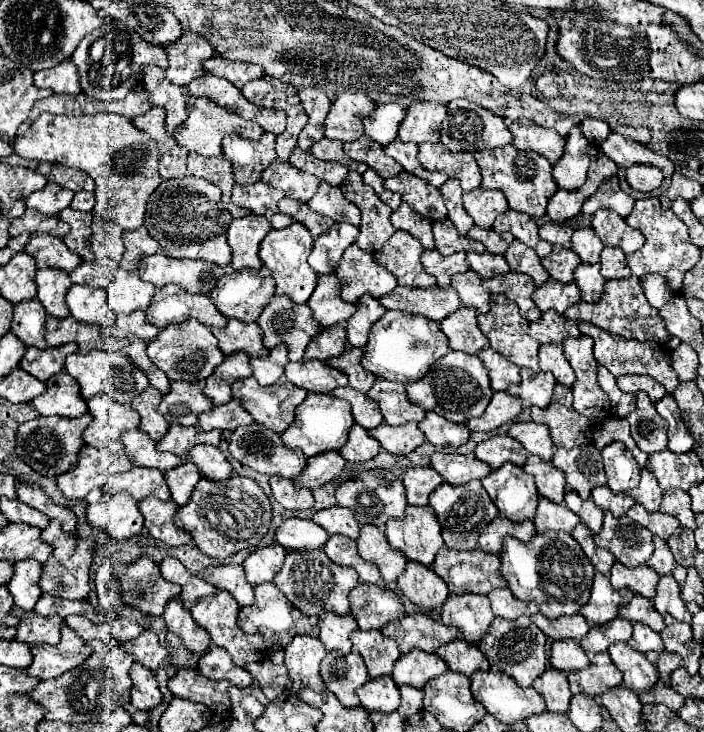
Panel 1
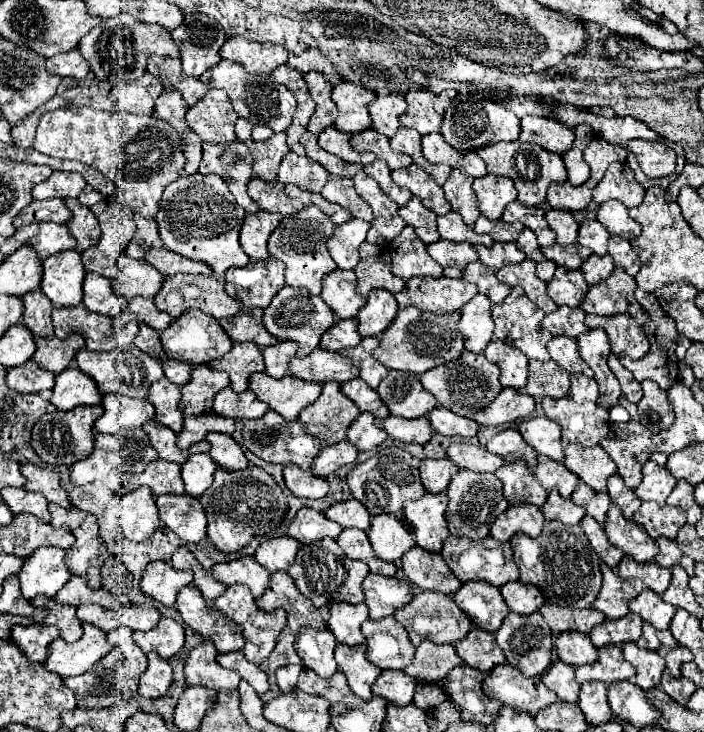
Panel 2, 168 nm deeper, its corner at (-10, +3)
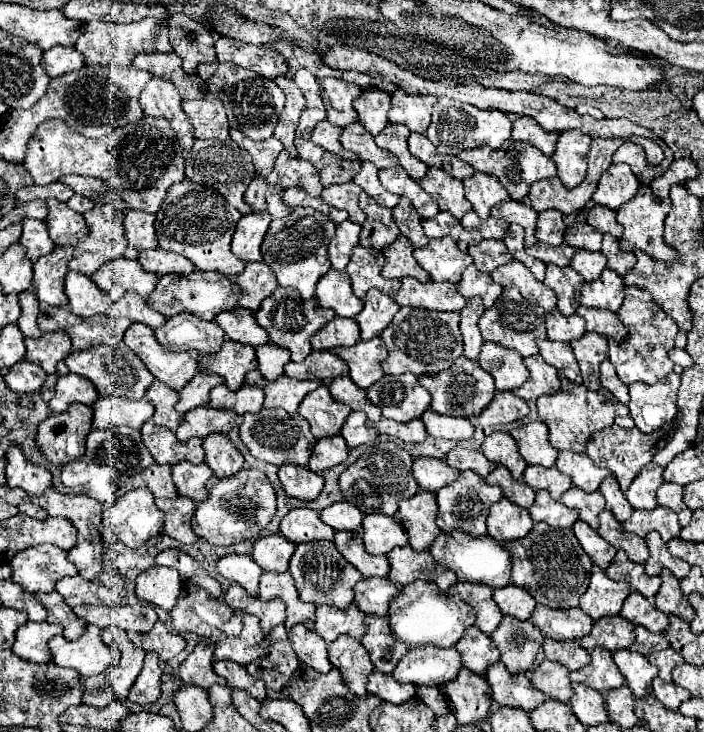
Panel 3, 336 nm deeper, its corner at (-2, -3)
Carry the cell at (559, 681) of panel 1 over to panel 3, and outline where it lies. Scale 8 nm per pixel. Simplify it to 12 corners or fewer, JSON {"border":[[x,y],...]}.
{"border":[[542,661],[532,687],[568,705],[572,685],[566,667]]}

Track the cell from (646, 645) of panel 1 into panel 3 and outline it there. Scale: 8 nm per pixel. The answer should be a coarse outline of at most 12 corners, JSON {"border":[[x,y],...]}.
{"border":[[636,627],[630,651],[648,657],[666,647],[662,633]]}

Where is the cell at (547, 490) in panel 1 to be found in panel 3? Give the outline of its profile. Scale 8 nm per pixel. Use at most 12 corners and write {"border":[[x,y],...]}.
{"border":[[528,465],[524,481],[534,491],[546,489],[560,499],[572,485],[556,467]]}

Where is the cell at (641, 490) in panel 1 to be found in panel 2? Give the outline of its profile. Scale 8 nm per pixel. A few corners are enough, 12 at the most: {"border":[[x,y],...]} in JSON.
{"border":[[654,461],[642,467],[636,495],[666,505],[676,479]]}

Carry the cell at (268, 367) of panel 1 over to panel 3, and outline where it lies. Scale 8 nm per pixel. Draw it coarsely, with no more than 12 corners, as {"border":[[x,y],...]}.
{"border":[[274,343],[256,349],[258,371],[276,381],[290,351]]}

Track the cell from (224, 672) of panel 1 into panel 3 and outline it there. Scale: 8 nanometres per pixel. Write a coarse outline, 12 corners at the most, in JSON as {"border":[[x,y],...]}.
{"border":[[214,661],[216,675],[230,687],[266,699],[264,683],[250,677],[244,665]]}

